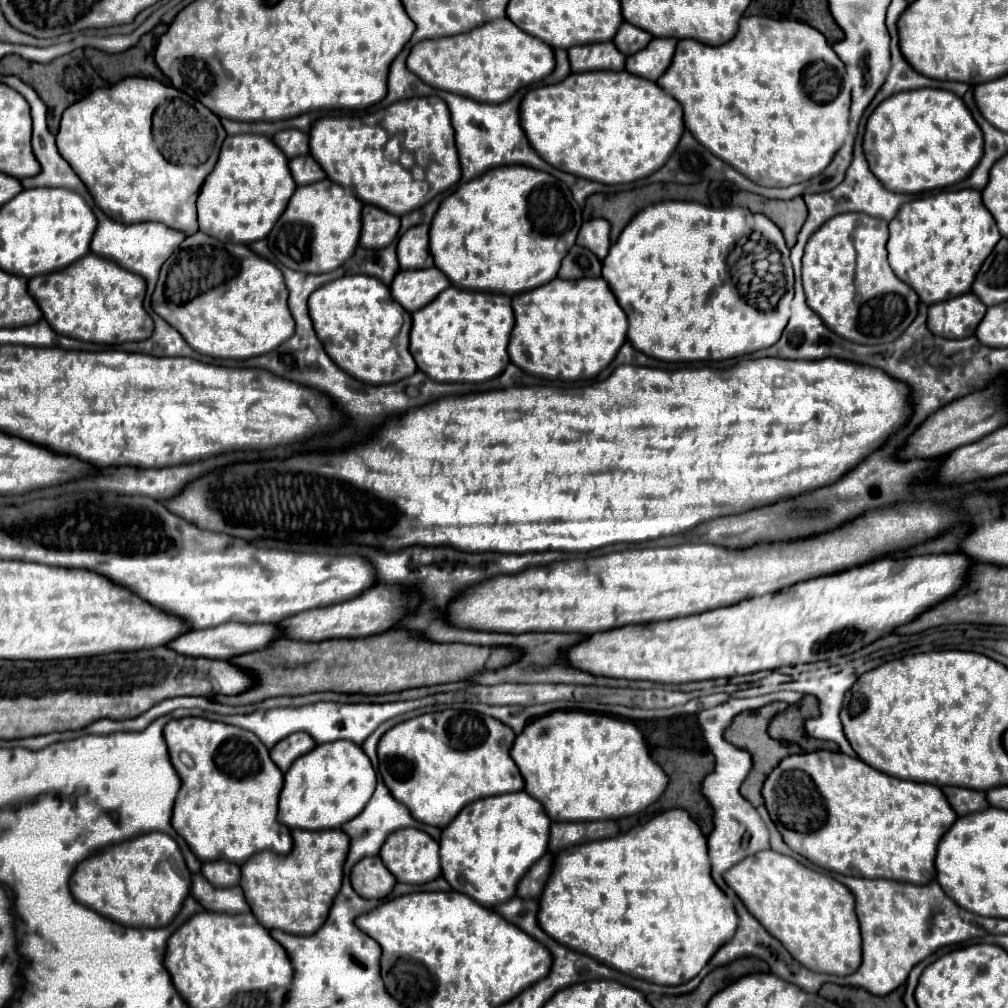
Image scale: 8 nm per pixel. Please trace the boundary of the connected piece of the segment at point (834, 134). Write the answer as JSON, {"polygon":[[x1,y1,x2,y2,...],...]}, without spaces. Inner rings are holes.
{"polygon":[[742,17,738,33,720,47,710,47,696,39,680,39,672,65,658,79,658,85,680,103,684,125,700,145,764,187,788,187,820,175,848,133,850,81,846,79,844,63,820,31,800,21]]}

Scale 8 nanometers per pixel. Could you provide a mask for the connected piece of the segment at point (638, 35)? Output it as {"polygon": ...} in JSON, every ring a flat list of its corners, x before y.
{"polygon":[[622,23,614,37,614,45,618,47,620,53,634,55,636,51,644,49,650,39,652,39,652,35,648,35,646,31,640,31,638,27,632,27,630,23]]}

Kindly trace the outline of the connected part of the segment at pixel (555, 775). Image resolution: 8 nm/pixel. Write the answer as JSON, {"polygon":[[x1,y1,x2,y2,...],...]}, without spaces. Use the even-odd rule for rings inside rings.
{"polygon":[[554,711,528,723,514,739,510,757,524,777,524,791,538,799,552,821,600,821,640,813,656,803,668,785,668,775,652,761,642,733,628,721,588,711]]}

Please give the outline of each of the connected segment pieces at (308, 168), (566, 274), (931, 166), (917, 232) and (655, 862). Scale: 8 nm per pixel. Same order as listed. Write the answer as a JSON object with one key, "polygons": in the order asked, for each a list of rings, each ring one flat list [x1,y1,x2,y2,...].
{"polygons":[[[310,155,300,157,300,159,292,159,288,167,290,167,290,173,292,173,296,185,310,185,310,183,316,183,326,177,322,167]],[[574,245,562,261,558,271,560,279,582,279,582,277,600,277,602,263,592,255,592,251]],[[916,89,884,99,868,117,864,155,870,171,894,193,924,193,968,177,982,155,984,141,970,111,950,91]],[[940,191,906,203,890,221,888,261,896,277,910,285,922,303,932,305,970,291,984,259,1000,241,1000,231,982,203,980,191]],[[670,809,670,811,658,813,640,829,632,829,632,831,622,833,612,839,600,839,596,843,582,843,582,845,566,847,564,851,558,851,554,857,556,859,552,863,552,873,546,881,542,895,540,895,540,911,538,911,540,927,554,941,562,943,564,947,568,947,572,951,580,951,584,955,590,955,592,959,596,959,612,969,618,969,618,971,628,973,632,977,640,977,640,979,660,983,660,985,680,985,680,983,686,983,692,977,696,977,700,973,700,969,708,963,708,959,720,949,720,945,724,945,726,941,732,939,732,931,736,931,736,923,738,923,736,911,734,911,732,903,728,903,728,897,714,885,714,881,710,877,706,837,702,835,700,827,692,821,688,811,684,811,684,809]]]}

